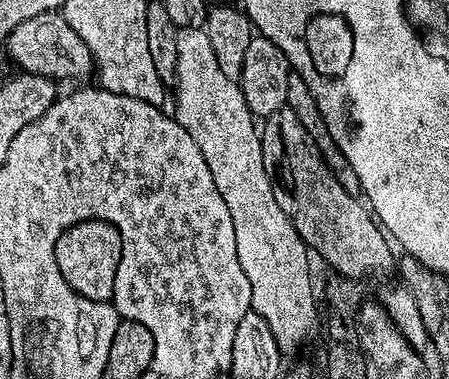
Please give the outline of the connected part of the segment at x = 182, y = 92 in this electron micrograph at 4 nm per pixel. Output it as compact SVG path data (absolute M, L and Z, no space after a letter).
M206 27L179 29L173 104L174 100L175 119L187 131L189 138L197 142L209 166L209 174L213 174L213 182L217 182L217 190L221 198L225 198L225 206L229 206L229 218L233 218L233 234L237 234L237 262L241 262L241 270L245 270L245 278L249 278L251 287L251 311L265 318L281 353L295 352L310 338L315 323L318 320L320 323L321 320L320 309L319 312L315 309L315 296L311 293L311 264L307 261L309 249L297 234L285 210L277 206L277 198L273 198L273 186L269 182L269 174L265 174L259 141L261 132L257 127L256 117L246 105L238 83L221 71L221 65L213 54L213 46L209 43Z

